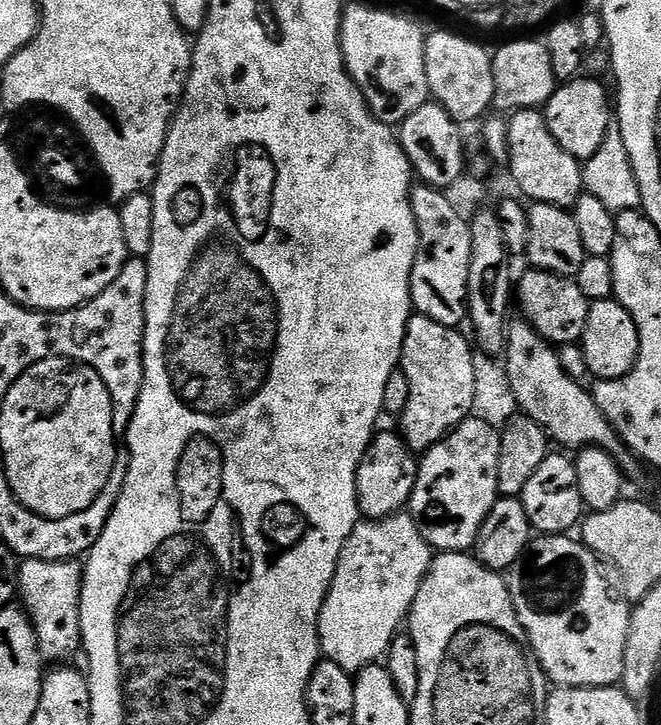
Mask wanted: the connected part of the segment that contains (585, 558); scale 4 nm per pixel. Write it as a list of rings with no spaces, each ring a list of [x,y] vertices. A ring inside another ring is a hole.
[[[568,534],[537,535],[520,555],[520,561],[507,573],[508,593],[516,617],[532,643],[536,661],[553,685],[561,688],[610,688],[622,681],[632,608],[621,589],[612,588],[600,557],[579,539],[572,538]]]

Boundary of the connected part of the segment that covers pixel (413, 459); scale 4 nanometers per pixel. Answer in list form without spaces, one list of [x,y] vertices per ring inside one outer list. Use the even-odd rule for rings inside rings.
[[[380,430],[373,435],[356,471],[356,501],[361,517],[370,520],[384,520],[407,509],[408,501],[414,494],[414,486],[418,482],[420,465],[417,453],[405,444],[403,435],[393,432]]]

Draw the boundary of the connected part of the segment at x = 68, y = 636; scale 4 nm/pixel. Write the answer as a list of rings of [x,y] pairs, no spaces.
[[[75,559],[60,561],[27,560],[20,565],[20,594],[22,607],[32,617],[40,654],[45,661],[64,662],[67,656],[79,653],[80,587],[84,581],[81,565]]]

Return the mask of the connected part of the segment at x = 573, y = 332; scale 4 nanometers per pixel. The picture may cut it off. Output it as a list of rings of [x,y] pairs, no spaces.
[[[528,270],[515,285],[514,300],[517,305],[520,303],[519,315],[549,344],[561,346],[575,340],[577,343],[583,337],[590,302],[582,290],[578,290],[575,279],[556,276],[553,272]]]

